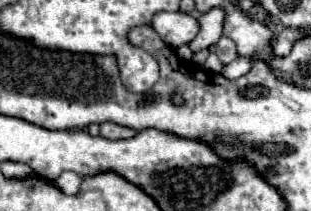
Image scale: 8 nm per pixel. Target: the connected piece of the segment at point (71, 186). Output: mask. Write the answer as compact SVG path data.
M63 172L53 184L65 194L77 194L81 186L81 178L75 172Z

